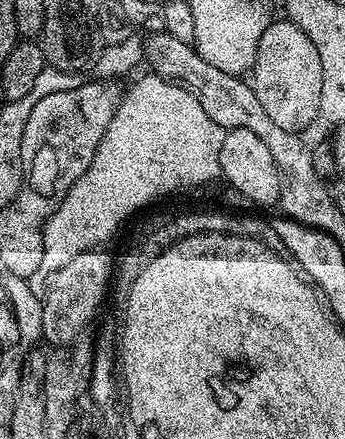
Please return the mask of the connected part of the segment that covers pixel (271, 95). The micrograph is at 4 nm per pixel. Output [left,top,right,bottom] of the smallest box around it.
[251,18,323,132]

